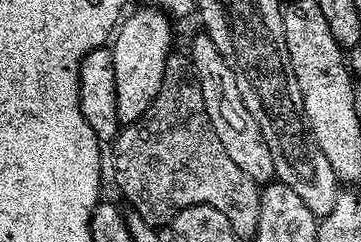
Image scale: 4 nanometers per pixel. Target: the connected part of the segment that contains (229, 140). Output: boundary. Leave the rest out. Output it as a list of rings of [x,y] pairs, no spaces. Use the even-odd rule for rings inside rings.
[[[199,32],[192,40],[188,49],[191,64],[201,84],[201,94],[204,97],[205,112],[220,142],[224,143],[224,150],[228,158],[235,162],[244,174],[253,178],[259,186],[265,186],[275,179],[275,163],[272,152],[264,142],[264,134],[260,124],[248,111],[248,106],[240,95],[240,88],[236,83],[236,74],[228,66],[227,59],[220,54],[212,38],[205,32]]]

